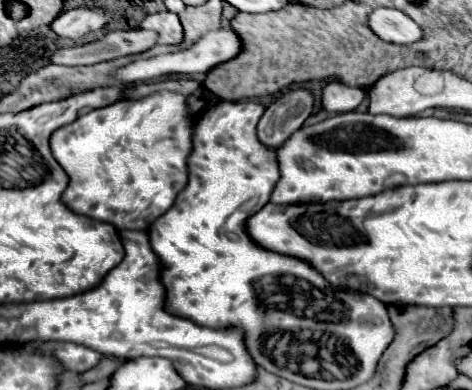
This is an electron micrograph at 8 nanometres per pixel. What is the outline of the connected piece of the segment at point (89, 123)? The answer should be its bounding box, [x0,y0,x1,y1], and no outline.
[51,91,193,231]

